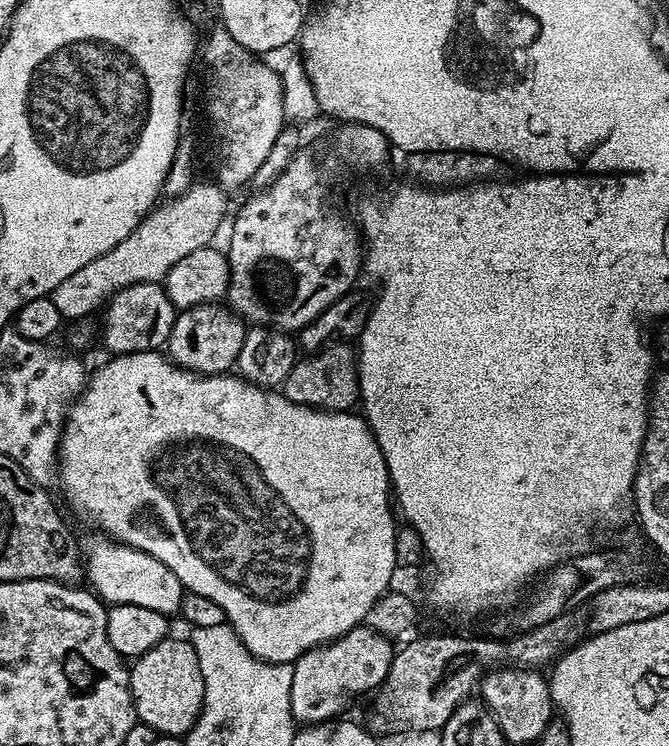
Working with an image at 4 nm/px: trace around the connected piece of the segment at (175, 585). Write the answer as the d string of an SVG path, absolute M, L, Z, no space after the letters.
M103 534L86 544L86 580L91 591L95 592L105 605L125 604L126 606L146 606L146 610L158 610L158 614L172 618L180 611L180 603L184 601L186 589L178 582L178 578L158 558L146 554L142 550L121 544Z

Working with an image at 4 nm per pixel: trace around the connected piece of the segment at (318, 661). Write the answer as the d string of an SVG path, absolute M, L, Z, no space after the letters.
M357 626L328 644L321 644L318 648L311 648L309 652L302 654L292 664L294 682L290 682L290 710L292 711L293 721L300 726L335 721L343 713L340 711L355 696L360 695L362 692L370 691L369 693L371 693L373 690L379 689L380 685L388 677L393 655L393 641L367 626Z

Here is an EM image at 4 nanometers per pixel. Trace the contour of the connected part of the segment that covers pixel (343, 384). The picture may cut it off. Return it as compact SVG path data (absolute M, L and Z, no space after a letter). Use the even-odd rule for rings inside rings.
M337 342L320 351L297 359L296 365L284 380L282 391L290 402L307 408L319 408L326 412L346 412L355 409L360 395L360 383L356 377L357 353L347 343Z

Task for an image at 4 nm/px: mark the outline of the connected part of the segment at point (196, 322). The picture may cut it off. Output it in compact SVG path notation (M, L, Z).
M220 302L199 304L193 308L183 309L177 315L166 345L166 352L172 363L185 368L188 372L202 376L228 374L235 369L245 331L245 321L241 320L231 307Z

